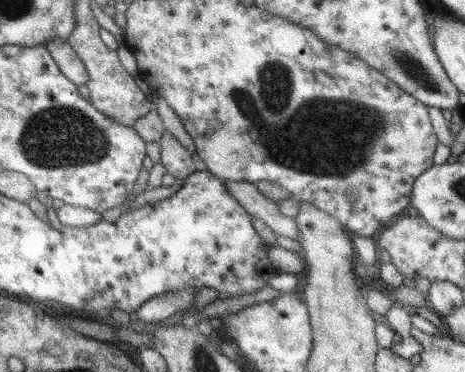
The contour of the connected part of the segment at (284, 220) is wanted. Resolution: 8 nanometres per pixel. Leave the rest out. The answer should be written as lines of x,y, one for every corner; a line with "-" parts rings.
230,180
226,181
225,185
234,200
250,217
264,222
273,233
296,241
296,236
298,236
296,221
293,218
283,216
279,212
277,204
266,198
256,188
256,185
250,184
250,182
230,182

